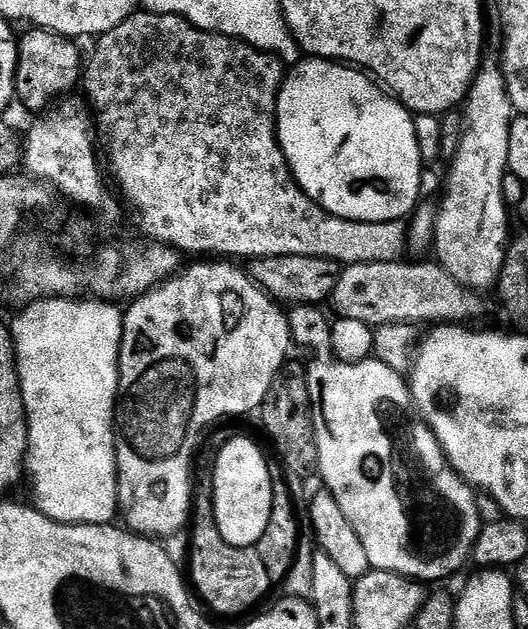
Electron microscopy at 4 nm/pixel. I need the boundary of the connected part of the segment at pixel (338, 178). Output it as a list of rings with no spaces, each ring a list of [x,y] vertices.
[[[308,58],[305,61],[305,64],[297,63],[295,65],[297,68],[293,72],[291,69],[285,75],[284,85],[280,87],[280,97],[276,103],[276,137],[288,163],[288,169],[292,172],[292,179],[311,200],[318,202],[326,211],[338,218],[346,218],[354,222],[390,222],[391,220],[404,220],[411,217],[422,200],[420,199],[420,163],[422,163],[422,157],[418,150],[416,122],[413,113],[409,112],[395,96],[385,91],[371,75],[365,74],[355,66],[319,58]]]

